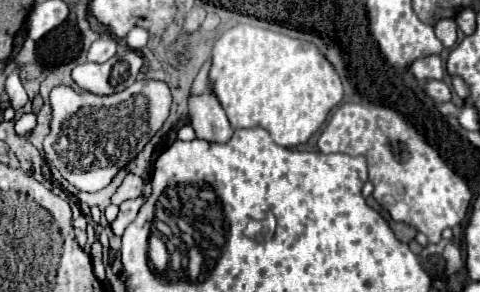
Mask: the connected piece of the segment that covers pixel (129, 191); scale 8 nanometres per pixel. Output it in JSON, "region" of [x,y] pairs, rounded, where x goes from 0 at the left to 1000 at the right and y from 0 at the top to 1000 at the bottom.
{"region":[[[267,592],[254,620],[254,634],[242,647],[242,661],[233,668],[233,695],[238,702],[250,702],[254,688],[267,688],[267,682],[283,682],[296,668],[296,647],[300,647],[300,620],[296,606],[279,599],[279,592]]]}

